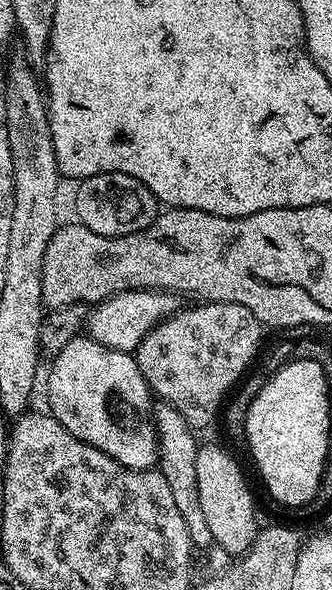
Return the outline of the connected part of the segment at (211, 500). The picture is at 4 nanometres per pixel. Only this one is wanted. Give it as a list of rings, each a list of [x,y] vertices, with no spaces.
[[[204,446],[197,449],[198,456],[198,496],[202,499],[202,513],[206,515],[206,524],[210,528],[213,543],[221,546],[231,556],[246,553],[256,539],[256,502],[252,499],[252,490],[244,479],[244,470],[236,463],[236,458],[224,446]]]

